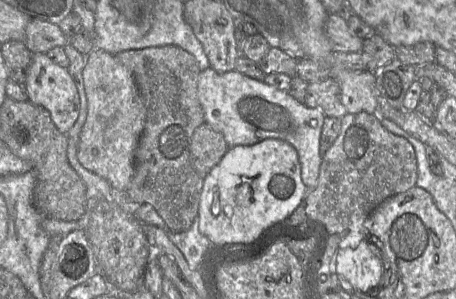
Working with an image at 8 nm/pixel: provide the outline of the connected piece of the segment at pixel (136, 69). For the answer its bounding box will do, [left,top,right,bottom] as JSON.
[115,45,205,231]

